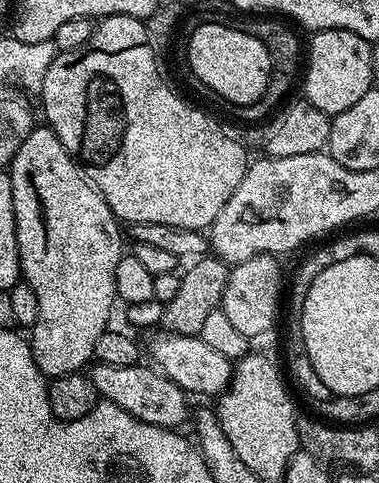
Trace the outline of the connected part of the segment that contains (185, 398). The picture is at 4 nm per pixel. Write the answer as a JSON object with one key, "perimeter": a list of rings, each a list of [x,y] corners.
{"perimeter":[[[97,362],[96,365],[92,367],[91,377],[98,395],[100,395],[104,401],[123,408],[125,412],[131,412],[131,416],[135,416],[147,424],[155,424],[168,430],[181,428],[181,425],[183,425],[188,418],[190,421],[191,418],[191,410],[189,414],[190,395],[183,388],[179,388],[179,384],[172,382],[165,374],[161,373],[160,370],[154,368],[152,365],[149,365],[150,367],[145,365],[146,364],[138,364],[128,366],[127,368],[115,368],[115,364]]]}

